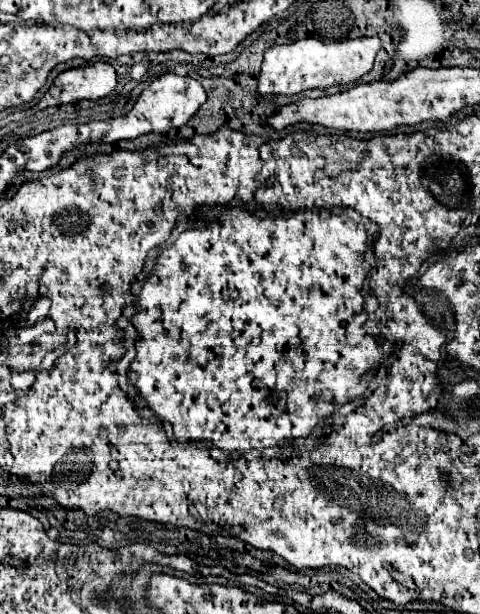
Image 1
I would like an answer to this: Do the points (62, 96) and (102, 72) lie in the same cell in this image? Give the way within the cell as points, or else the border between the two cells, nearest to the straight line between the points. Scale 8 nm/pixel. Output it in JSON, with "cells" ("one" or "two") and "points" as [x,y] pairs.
{"cells":"one","points":[[74,93]]}

